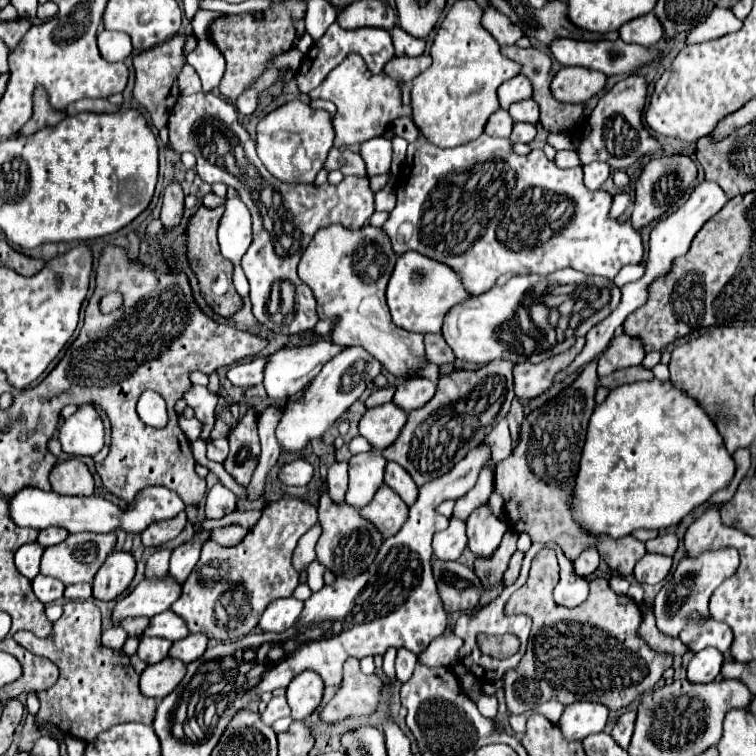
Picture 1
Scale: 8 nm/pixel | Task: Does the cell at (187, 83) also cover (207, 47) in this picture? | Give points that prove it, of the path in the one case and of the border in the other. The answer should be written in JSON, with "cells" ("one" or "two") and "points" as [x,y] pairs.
{"cells":"two","points":[[186,62],[189,63],[189,65],[191,65],[193,69],[195,69],[197,75],[199,75],[199,77],[201,78],[202,90]]}

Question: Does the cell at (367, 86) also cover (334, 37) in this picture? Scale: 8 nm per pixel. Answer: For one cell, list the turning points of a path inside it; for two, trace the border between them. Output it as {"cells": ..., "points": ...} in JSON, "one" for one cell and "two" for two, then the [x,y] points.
{"cells":"two","points":[[327,76],[352,54],[360,55],[360,58],[363,58],[370,74],[378,75],[382,73]]}

